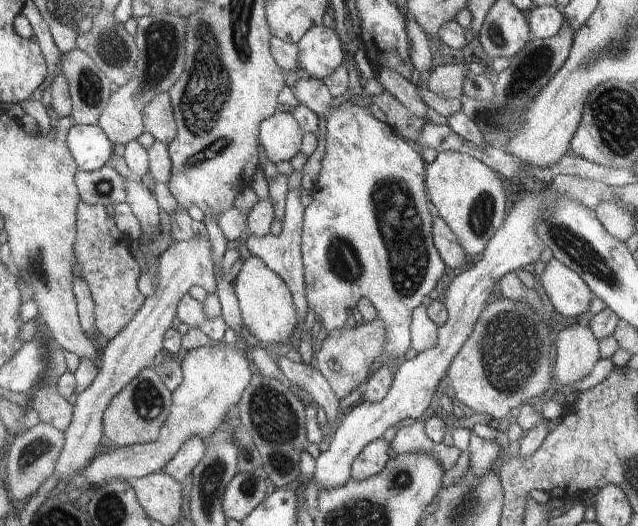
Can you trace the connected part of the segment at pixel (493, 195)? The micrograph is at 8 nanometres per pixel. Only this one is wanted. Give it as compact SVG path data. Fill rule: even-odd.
M444 151L439 153L432 164L426 164L424 182L428 199L437 207L439 217L451 230L461 249L470 259L479 257L479 254L485 251L495 232L503 225L510 206L498 174L472 155Z

